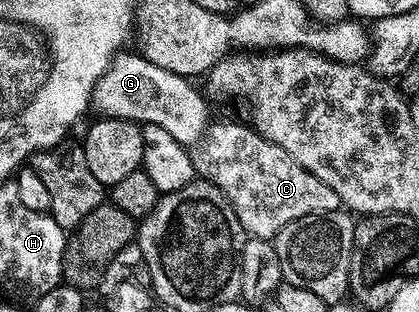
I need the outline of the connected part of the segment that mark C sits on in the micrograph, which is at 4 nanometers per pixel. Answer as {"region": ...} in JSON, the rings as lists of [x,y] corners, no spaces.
{"region":[[[223,121],[220,125],[208,124],[203,137],[190,146],[190,150],[196,174],[210,185],[216,185],[227,197],[244,234],[274,239],[281,227],[293,223],[293,219],[314,213],[334,213],[340,208],[341,202],[333,187],[325,187],[317,175],[305,171],[305,167],[298,165],[281,147],[277,147],[277,143],[256,133],[250,124],[238,125],[235,121]]]}

